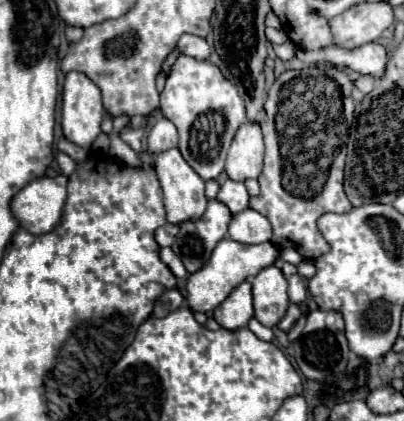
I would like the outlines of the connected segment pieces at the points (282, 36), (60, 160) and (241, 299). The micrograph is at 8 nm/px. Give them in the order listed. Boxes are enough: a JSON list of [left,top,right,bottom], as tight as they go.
[[265,28,288,45],[57,152,75,176],[213,282,253,330]]

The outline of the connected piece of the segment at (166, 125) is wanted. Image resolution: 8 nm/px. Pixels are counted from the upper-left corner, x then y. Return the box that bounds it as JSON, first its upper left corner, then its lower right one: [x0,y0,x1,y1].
[147,118,179,154]

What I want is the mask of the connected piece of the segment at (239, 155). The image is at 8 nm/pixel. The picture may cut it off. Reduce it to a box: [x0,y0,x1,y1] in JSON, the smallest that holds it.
[225,122,263,180]

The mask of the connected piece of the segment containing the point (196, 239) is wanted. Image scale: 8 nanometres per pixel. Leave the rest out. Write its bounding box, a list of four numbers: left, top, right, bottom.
[173,200,231,272]

